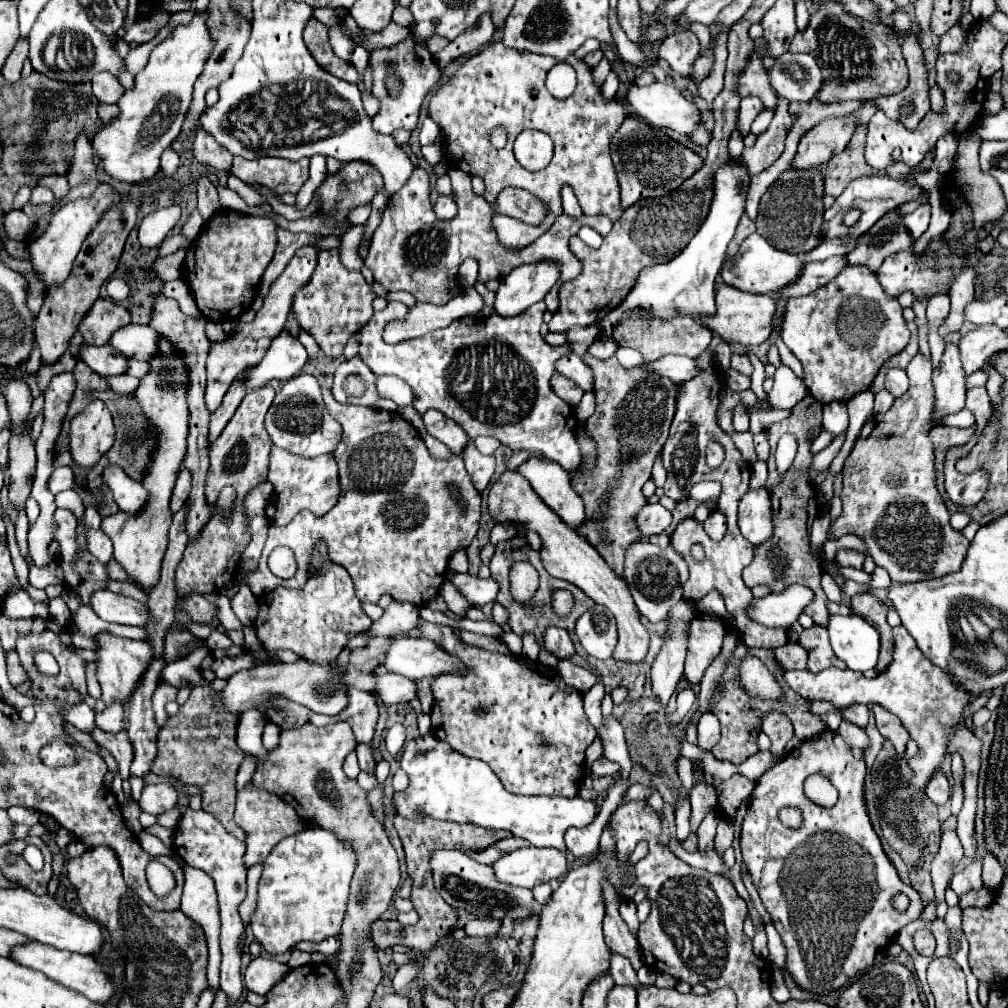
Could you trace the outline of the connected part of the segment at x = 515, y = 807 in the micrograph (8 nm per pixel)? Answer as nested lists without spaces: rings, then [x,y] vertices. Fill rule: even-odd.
[[[430,733],[420,735],[404,745],[400,767],[408,773],[410,785],[404,791],[394,793],[394,805],[396,813],[406,819],[434,817],[456,823],[474,823],[488,829],[506,829],[514,837],[526,839],[534,847],[554,847],[566,851],[566,829],[584,827],[598,813],[598,805],[594,801],[584,801],[580,797],[566,799],[512,795],[504,789],[490,765],[450,749],[450,745],[442,743]],[[416,757],[422,757],[422,761],[416,761]]]

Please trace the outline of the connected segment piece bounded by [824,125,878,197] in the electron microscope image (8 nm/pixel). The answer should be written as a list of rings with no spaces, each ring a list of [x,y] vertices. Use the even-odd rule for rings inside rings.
[[[858,125],[852,141],[848,143],[848,147],[842,153],[834,155],[826,163],[824,195],[838,197],[844,191],[844,187],[848,187],[848,183],[852,179],[858,179],[858,177],[864,177],[864,175],[876,175],[878,173],[876,169],[872,169],[864,161],[866,133],[868,133],[868,127],[866,125]]]

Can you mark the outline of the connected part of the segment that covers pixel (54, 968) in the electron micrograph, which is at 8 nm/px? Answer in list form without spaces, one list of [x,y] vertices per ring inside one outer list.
[[[30,941],[30,943],[22,943],[22,945],[14,945],[14,949],[10,951],[10,959],[18,961],[20,965],[24,965],[28,969],[44,973],[48,979],[52,979],[52,981],[64,985],[66,989],[72,989],[72,991],[88,997],[90,1001],[96,1001],[96,1003],[108,1001],[114,993],[114,985],[110,983],[108,975],[102,971],[102,967],[90,955],[80,955],[80,953],[72,953],[72,951],[58,951],[50,945]]]

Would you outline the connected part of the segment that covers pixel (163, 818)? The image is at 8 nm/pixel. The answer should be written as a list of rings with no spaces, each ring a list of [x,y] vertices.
[[[178,809],[164,811],[162,815],[158,815],[158,825],[166,827],[166,829],[174,829],[176,823],[178,823],[178,817],[180,817],[180,811],[178,811]]]

